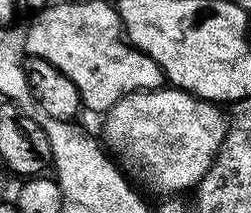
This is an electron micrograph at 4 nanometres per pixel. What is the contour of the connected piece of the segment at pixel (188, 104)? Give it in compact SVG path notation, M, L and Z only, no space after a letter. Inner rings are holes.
M175 87L132 93L129 97L121 99L114 108L107 110L103 118L103 140L113 154L121 153L134 168L141 169L145 179L162 193L160 195L180 195L184 193L184 185L188 191L195 190L212 165L212 160L216 158L221 143L224 142L226 117L225 114L224 117L220 114L220 109L219 104L204 101L201 97L195 97L194 94Z

